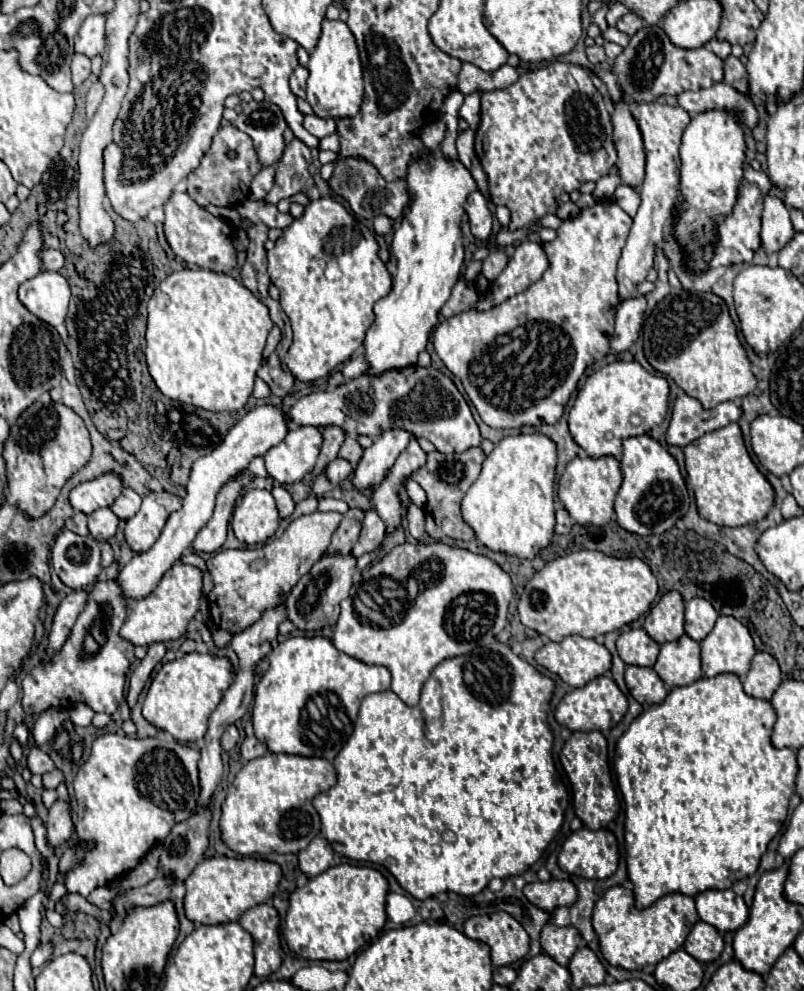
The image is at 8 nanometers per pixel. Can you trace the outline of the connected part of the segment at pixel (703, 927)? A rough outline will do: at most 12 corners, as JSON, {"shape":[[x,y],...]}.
{"shape":[[697,922],[685,950],[699,962],[723,952],[723,934],[707,922]]}

